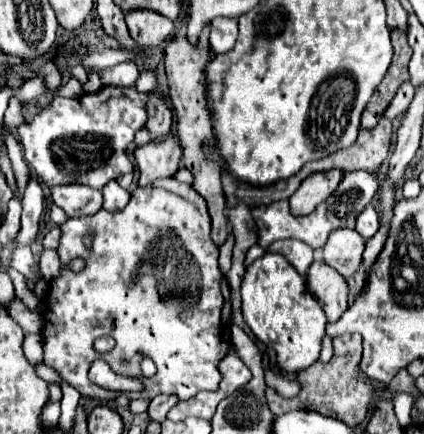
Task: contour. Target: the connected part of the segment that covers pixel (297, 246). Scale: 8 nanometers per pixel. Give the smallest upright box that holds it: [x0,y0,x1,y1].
[267,240,315,276]

